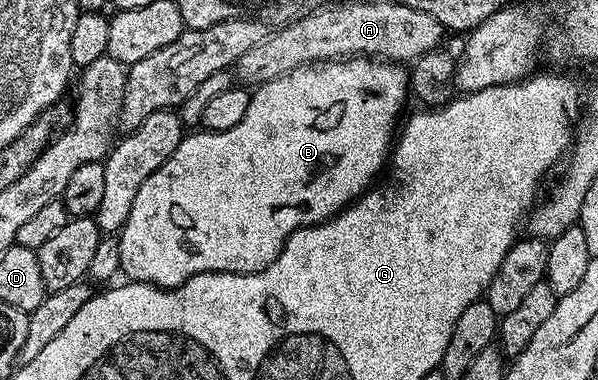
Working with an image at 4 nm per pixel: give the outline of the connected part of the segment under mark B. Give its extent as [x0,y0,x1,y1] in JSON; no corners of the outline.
[117,57,409,289]

